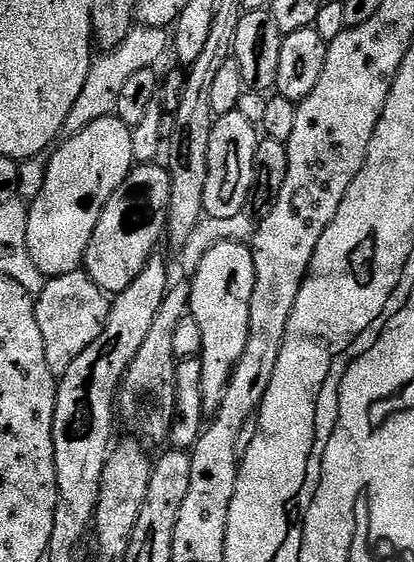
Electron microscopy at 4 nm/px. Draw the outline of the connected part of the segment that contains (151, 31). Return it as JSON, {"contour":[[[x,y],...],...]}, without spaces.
{"contour":[[[136,25],[113,49],[100,53],[92,61],[89,68],[89,76],[85,76],[85,85],[81,88],[81,96],[73,103],[72,110],[67,117],[68,123],[79,122],[83,126],[93,124],[102,118],[110,118],[115,113],[117,96],[121,96],[121,88],[125,88],[126,82],[141,68],[152,68],[163,58],[163,53],[169,50],[169,34],[162,26]]]}

